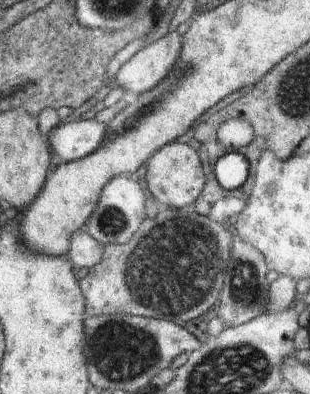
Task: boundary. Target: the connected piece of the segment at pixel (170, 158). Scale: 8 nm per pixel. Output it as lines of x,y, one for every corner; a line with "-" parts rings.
172,141
159,148
150,158
146,166
146,186
150,194
156,198
158,205
170,206
174,209
183,209
188,205
195,204
203,192
206,182
204,167
198,151
188,143

